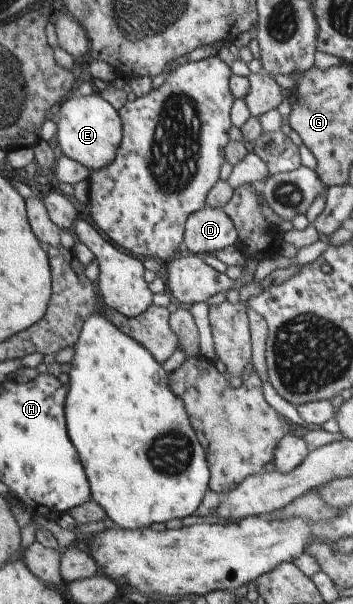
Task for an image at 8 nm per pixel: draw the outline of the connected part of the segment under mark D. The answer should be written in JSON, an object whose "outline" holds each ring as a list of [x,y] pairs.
{"outline":[[[206,206],[187,220],[183,249],[204,256],[233,247],[238,239],[238,228],[226,209]]]}

